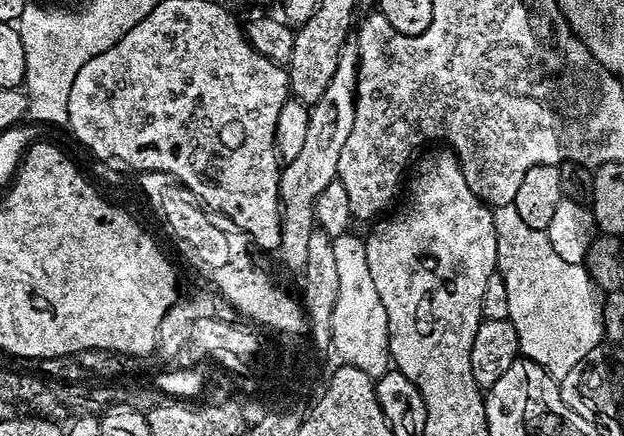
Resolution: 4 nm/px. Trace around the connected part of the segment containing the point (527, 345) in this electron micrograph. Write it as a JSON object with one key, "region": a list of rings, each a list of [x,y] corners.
{"region":[[[513,204],[494,210],[498,236],[498,270],[506,283],[509,312],[507,317],[517,330],[521,353],[542,367],[554,378],[562,379],[605,337],[604,301],[600,297],[585,265],[570,264],[563,260],[546,232],[534,229],[522,219]]]}

